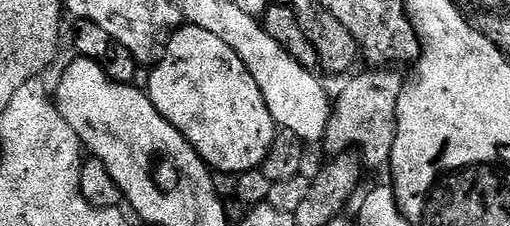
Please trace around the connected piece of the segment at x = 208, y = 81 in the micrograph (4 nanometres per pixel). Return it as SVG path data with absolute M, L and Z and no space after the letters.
M181 25L168 36L164 50L151 71L146 94L154 109L158 109L158 113L162 113L162 117L166 117L170 125L174 125L174 129L200 154L210 168L217 172L220 170L239 173L254 171L261 166L278 128L262 97L262 89L258 89L258 81L254 81L238 53L234 53L234 49L226 45L226 41L214 37L214 33L206 33L206 29Z

